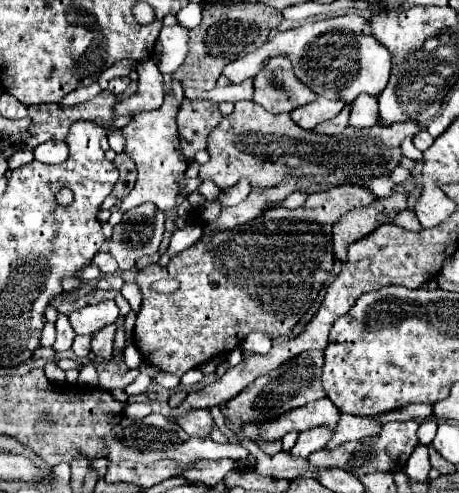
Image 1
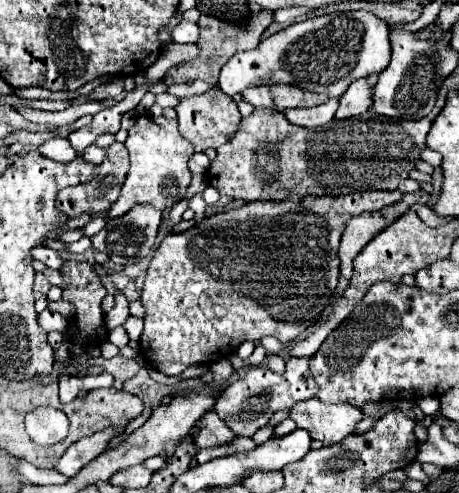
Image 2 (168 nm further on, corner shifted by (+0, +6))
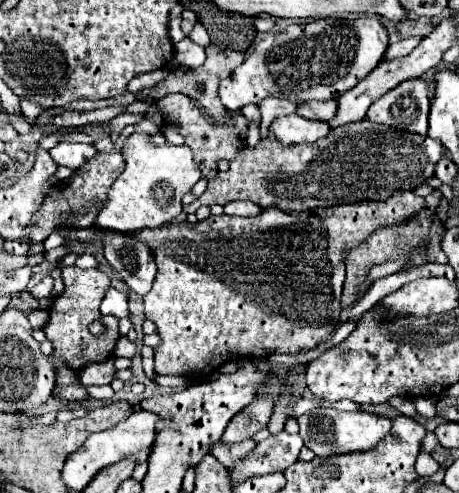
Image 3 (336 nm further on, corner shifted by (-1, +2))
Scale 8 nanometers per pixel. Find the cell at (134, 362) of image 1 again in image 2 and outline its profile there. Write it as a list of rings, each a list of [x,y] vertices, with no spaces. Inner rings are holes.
[[[129,316],[127,322],[123,324],[123,328],[127,330],[127,334],[129,334],[131,340],[139,340],[139,336],[143,332],[143,320],[141,318],[135,318],[135,316]]]

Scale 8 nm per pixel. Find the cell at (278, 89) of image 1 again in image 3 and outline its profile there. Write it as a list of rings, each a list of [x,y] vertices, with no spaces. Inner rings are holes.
[[[328,100],[328,102],[306,102],[298,108],[298,114],[310,120],[320,120],[320,122],[328,122],[332,120],[332,116],[336,114],[336,100]]]

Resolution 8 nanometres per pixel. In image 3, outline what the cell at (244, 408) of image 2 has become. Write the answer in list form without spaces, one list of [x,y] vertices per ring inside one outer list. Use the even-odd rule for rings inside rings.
[[[264,394],[264,396],[258,396],[248,408],[244,408],[242,412],[238,412],[228,428],[224,430],[224,436],[222,436],[222,442],[224,444],[236,444],[236,442],[244,442],[248,438],[252,438],[258,430],[266,428],[270,416],[272,416],[272,402],[274,398]]]

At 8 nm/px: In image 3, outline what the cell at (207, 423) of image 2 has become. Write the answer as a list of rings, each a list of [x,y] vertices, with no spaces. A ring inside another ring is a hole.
[[[244,440],[240,444],[214,444],[210,448],[210,454],[216,456],[228,470],[232,470],[236,466],[238,460],[242,460],[242,456],[248,456],[248,452],[252,452],[252,448],[256,448],[256,442],[254,440]]]

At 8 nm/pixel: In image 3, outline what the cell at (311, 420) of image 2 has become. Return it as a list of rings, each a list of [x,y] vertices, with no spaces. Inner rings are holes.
[[[314,408],[308,414],[298,416],[300,424],[300,436],[304,440],[304,446],[310,448],[316,456],[332,456],[332,454],[352,454],[352,452],[368,452],[384,440],[384,436],[392,428],[392,420],[368,412],[342,412],[334,408]]]

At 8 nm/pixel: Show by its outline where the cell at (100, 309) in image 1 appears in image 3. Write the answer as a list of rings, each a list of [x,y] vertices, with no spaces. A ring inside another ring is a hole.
[[[110,286],[108,294],[106,294],[104,300],[102,300],[100,310],[102,310],[102,314],[114,314],[114,316],[118,316],[118,318],[130,316],[128,296],[126,296],[124,292],[118,292],[114,286]]]

